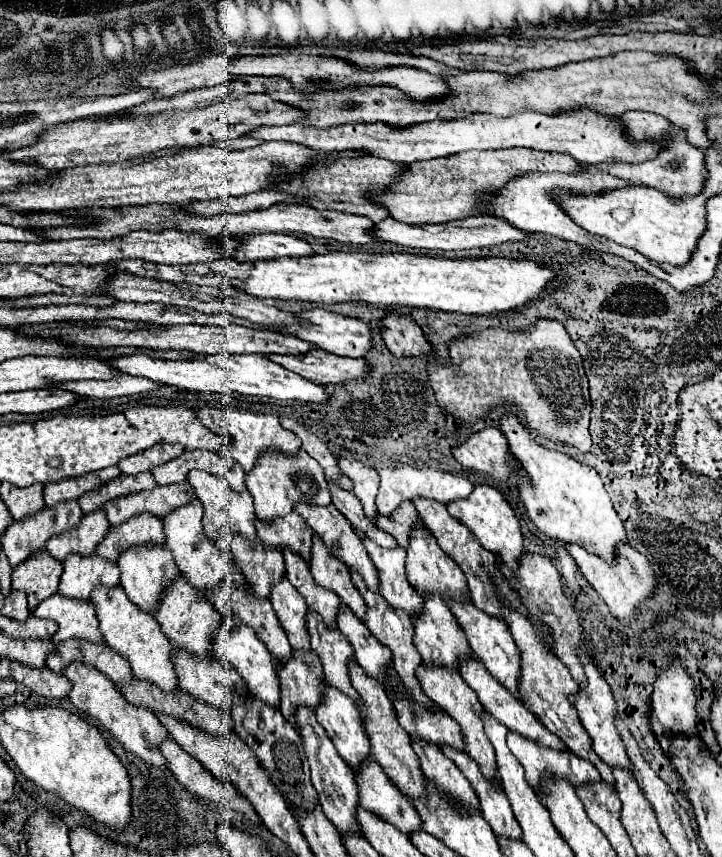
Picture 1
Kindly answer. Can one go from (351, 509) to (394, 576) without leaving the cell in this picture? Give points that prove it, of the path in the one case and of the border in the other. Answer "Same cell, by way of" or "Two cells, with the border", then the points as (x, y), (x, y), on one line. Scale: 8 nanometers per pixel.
Two cells, with the border (358, 531), (364, 532), (373, 542), (375, 542), (375, 544), (378, 544), (383, 548), (391, 549), (396, 548), (398, 545)

